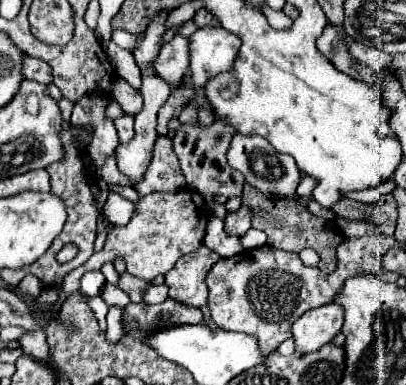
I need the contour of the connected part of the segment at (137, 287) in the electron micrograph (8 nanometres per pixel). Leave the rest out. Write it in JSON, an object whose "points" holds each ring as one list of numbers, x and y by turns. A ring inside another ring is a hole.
{"points":[[121,273,121,275,119,275,119,283,117,283,117,287,121,287,121,289,131,297,133,303,143,301,143,295,145,295,145,291,147,291,149,285,151,285,151,281,133,277,131,273]]}

